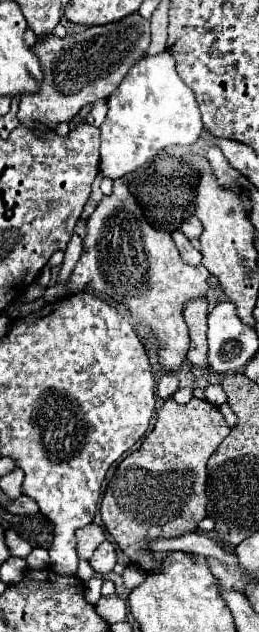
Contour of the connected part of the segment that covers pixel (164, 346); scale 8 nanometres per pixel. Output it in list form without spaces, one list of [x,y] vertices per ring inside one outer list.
[[[126,177],[114,181],[112,195],[104,197],[86,221],[86,237],[82,241],[84,251],[82,251],[82,257],[72,271],[70,283],[68,285],[56,283],[47,287],[43,298],[47,303],[53,303],[65,298],[70,293],[94,291],[94,293],[100,293],[100,295],[114,299],[116,303],[124,303],[126,309],[130,311],[130,315],[136,321],[140,321],[142,325],[146,325],[150,329],[150,333],[154,335],[154,339],[158,341],[158,365],[160,365],[160,369],[164,373],[176,373],[182,367],[186,353],[188,353],[188,327],[184,323],[182,309],[184,309],[186,301],[192,301],[194,297],[206,297],[208,269],[204,265],[198,265],[198,267],[186,265],[180,259],[180,253],[178,253],[170,233],[168,231],[156,231],[154,227],[150,227],[142,209],[136,203],[134,195],[130,193],[128,185],[130,185],[130,181]]]

